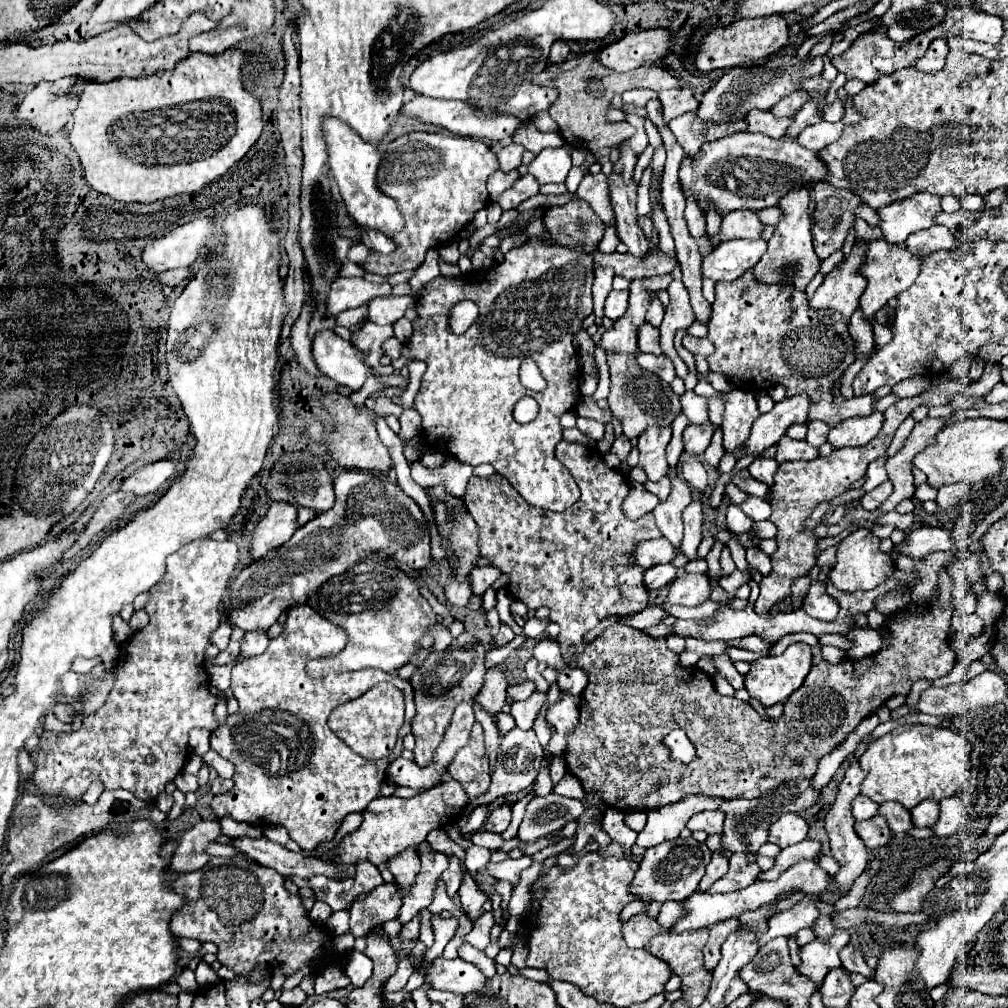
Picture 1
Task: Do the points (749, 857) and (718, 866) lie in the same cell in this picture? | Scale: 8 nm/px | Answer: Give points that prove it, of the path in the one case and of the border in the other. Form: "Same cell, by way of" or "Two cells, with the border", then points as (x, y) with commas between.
Two cells, with the border (706, 891), (706, 889), (709, 889), (715, 882), (717, 882), (717, 880), (720, 880), (729, 871), (729, 856)

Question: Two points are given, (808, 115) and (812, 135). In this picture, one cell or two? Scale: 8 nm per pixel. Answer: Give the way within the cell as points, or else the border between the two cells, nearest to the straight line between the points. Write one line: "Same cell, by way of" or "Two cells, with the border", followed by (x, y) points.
Two cells, with the border (797, 139), (797, 136), (799, 136), (799, 134), (807, 126), (816, 124), (817, 122), (820, 122), (822, 119)

